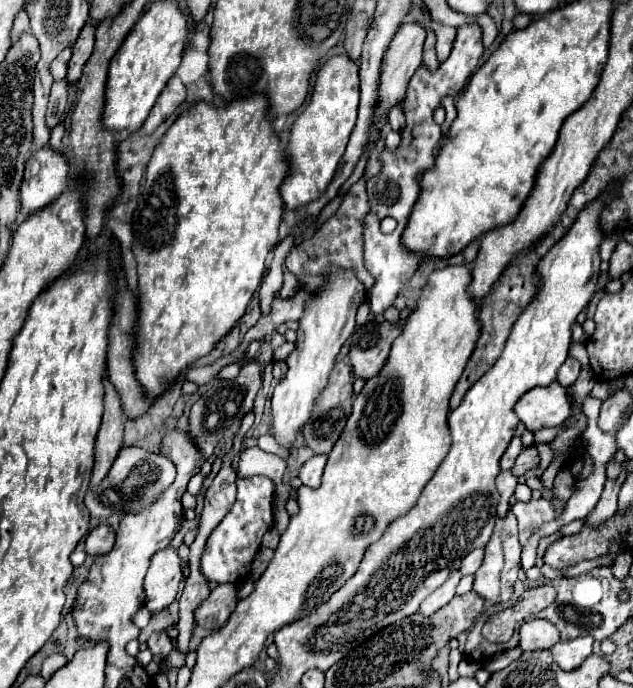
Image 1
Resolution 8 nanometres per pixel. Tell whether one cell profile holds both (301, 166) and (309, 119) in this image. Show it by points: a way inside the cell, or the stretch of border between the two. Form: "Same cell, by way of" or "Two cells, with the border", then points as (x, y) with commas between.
Same cell, by way of (297, 158)

